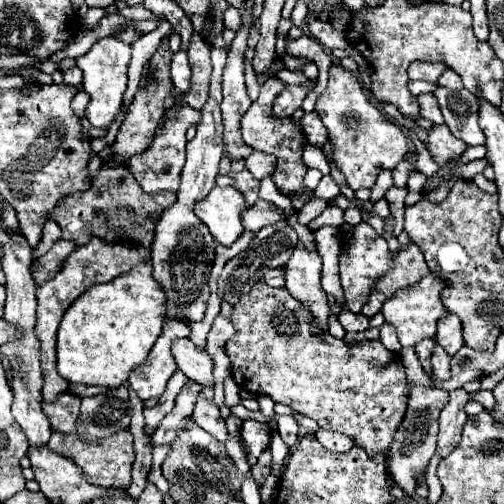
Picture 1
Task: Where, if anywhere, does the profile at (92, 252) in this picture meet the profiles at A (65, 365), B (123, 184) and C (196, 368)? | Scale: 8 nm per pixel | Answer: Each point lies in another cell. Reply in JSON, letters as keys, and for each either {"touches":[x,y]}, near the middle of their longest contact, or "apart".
{"A":{"touches":[73,302]},"B":{"touches":[107,241]},"C":"apart"}

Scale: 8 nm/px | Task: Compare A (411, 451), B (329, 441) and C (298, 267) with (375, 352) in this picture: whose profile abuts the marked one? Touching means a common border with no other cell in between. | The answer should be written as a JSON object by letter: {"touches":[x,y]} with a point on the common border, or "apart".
{"A":{"touches":[398,426]},"B":{"touches":[342,433]},"C":{"touches":[306,309]}}

